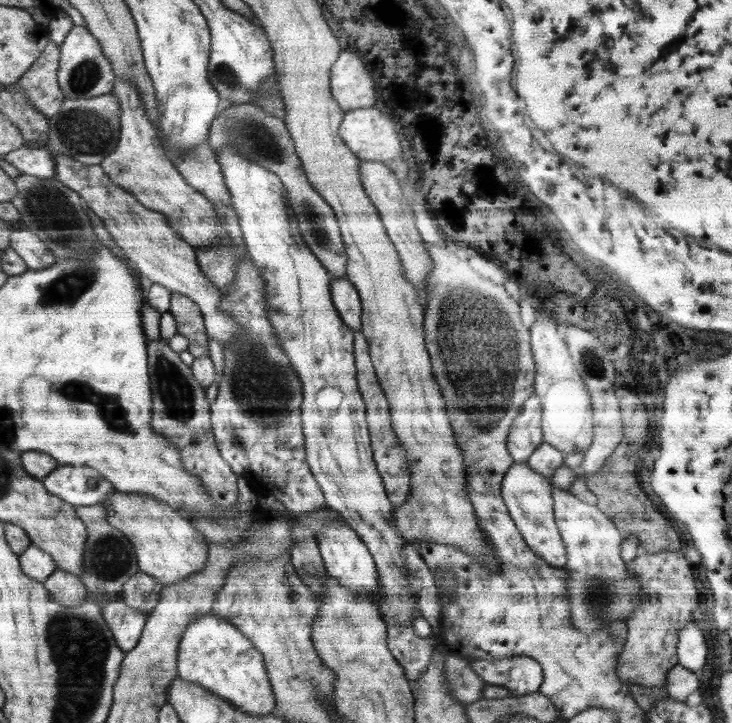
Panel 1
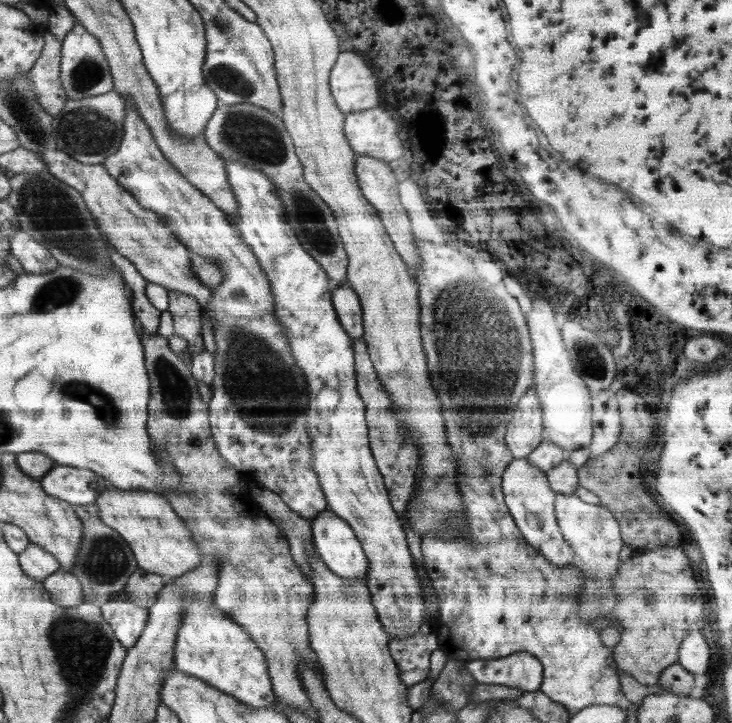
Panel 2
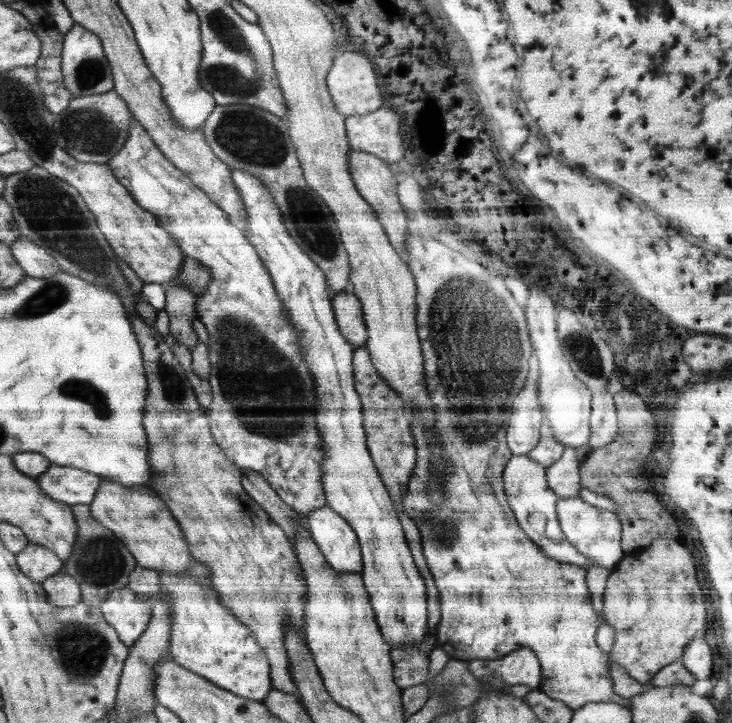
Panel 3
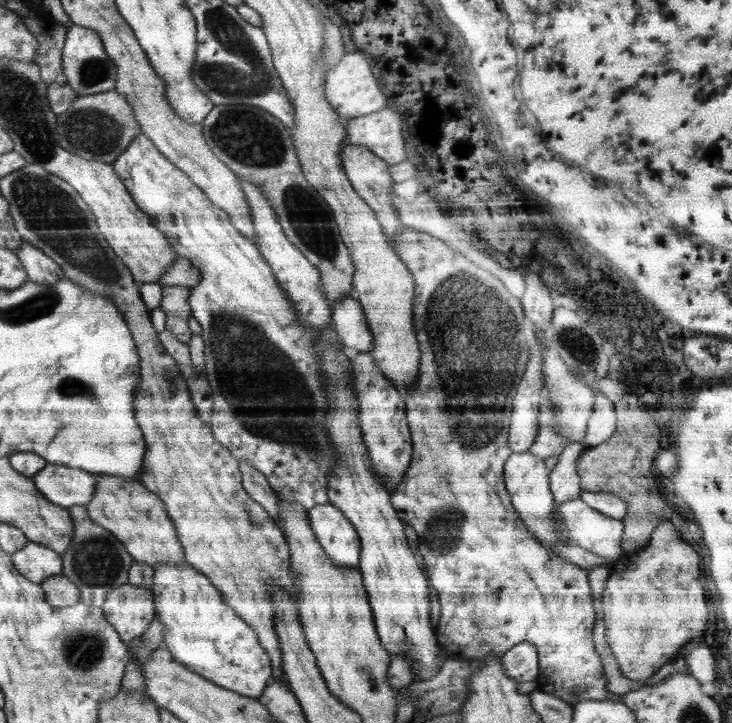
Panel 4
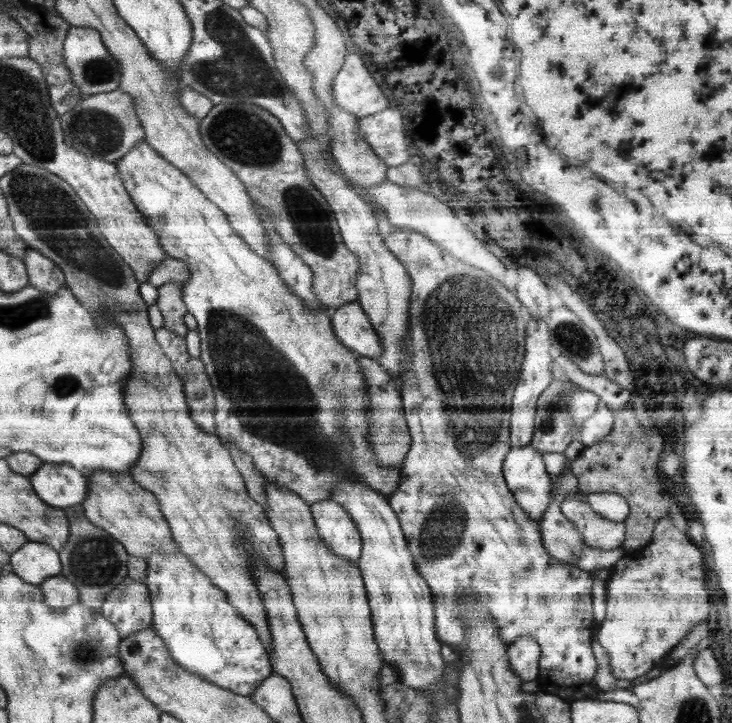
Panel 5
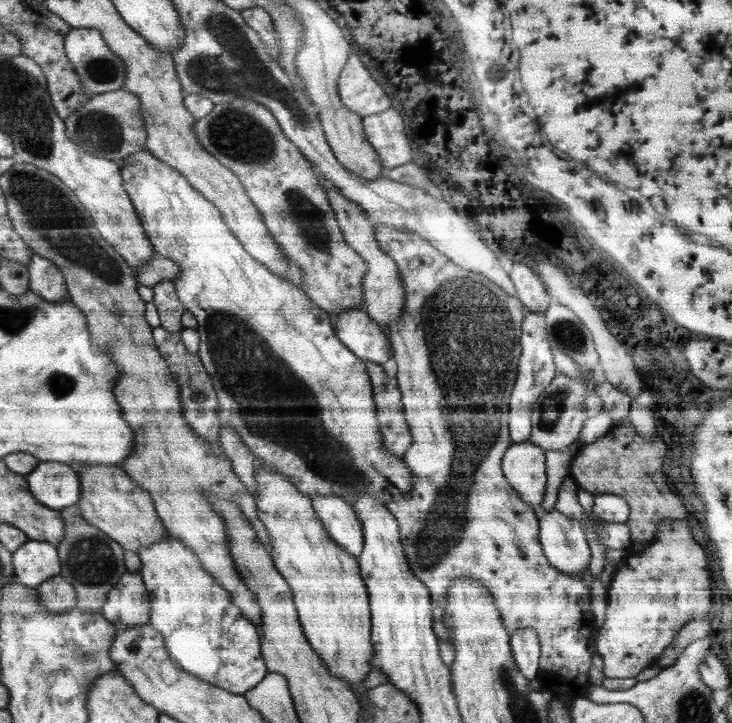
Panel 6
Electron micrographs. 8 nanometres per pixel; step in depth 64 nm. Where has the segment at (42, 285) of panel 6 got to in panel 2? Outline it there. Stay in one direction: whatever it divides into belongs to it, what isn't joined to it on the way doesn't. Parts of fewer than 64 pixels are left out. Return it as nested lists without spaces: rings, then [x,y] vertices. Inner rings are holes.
[[[21,228],[10,238],[10,248],[26,273],[48,273],[59,266],[49,250]]]

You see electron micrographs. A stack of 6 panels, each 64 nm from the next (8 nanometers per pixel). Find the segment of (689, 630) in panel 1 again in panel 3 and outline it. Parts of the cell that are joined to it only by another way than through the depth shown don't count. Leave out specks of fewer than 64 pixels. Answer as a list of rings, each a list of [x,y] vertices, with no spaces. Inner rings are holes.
[[[697,634],[688,641],[680,660],[696,680],[706,680],[712,672],[712,652],[702,635]]]

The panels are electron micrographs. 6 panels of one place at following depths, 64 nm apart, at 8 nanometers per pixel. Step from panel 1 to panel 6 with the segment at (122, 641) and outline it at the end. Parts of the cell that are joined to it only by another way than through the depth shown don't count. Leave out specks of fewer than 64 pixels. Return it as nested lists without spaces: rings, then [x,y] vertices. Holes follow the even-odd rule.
[[[124,573],[99,612],[118,631],[149,623],[150,597],[141,575]]]

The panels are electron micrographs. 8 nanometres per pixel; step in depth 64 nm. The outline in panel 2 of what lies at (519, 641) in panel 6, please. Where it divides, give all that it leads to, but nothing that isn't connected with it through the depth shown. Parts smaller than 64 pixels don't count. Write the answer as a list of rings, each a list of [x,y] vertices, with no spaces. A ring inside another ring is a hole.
[[[526,652],[502,659],[470,661],[465,668],[478,683],[518,687],[524,693],[538,691],[543,680],[543,665]]]

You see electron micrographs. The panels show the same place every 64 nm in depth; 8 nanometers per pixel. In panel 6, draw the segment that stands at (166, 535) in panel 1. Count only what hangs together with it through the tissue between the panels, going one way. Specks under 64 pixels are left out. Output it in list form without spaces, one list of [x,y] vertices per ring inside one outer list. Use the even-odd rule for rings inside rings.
[[[76,464],[74,468],[80,477],[80,500],[76,505],[80,507],[81,515],[88,524],[100,528],[110,538],[119,542],[124,550],[135,553],[146,550],[156,542],[162,542],[167,528],[154,509],[152,495],[140,488],[122,467]]]

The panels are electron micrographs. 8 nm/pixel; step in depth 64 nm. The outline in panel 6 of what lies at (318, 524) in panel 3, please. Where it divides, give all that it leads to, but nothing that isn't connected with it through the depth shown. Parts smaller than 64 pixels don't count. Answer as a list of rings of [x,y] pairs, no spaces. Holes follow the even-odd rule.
[[[314,496],[311,499],[314,512],[328,532],[330,540],[344,552],[357,557],[364,546],[364,532],[350,501],[340,496]]]

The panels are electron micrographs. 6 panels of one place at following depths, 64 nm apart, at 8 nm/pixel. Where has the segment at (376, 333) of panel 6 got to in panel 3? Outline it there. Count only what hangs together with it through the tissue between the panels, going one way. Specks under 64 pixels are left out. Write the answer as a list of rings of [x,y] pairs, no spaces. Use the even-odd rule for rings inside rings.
[[[340,291],[332,295],[336,325],[348,343],[355,348],[366,346],[368,334],[360,299],[351,291]]]

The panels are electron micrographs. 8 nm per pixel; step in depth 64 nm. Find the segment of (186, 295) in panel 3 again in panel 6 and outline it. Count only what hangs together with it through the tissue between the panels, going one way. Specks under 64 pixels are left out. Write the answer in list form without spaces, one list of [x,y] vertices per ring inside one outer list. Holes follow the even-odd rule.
[[[164,280],[153,286],[152,290],[154,290],[152,302],[158,309],[161,327],[170,332],[180,333],[180,330],[184,328],[181,323],[181,316],[186,308],[176,295],[174,282]]]

